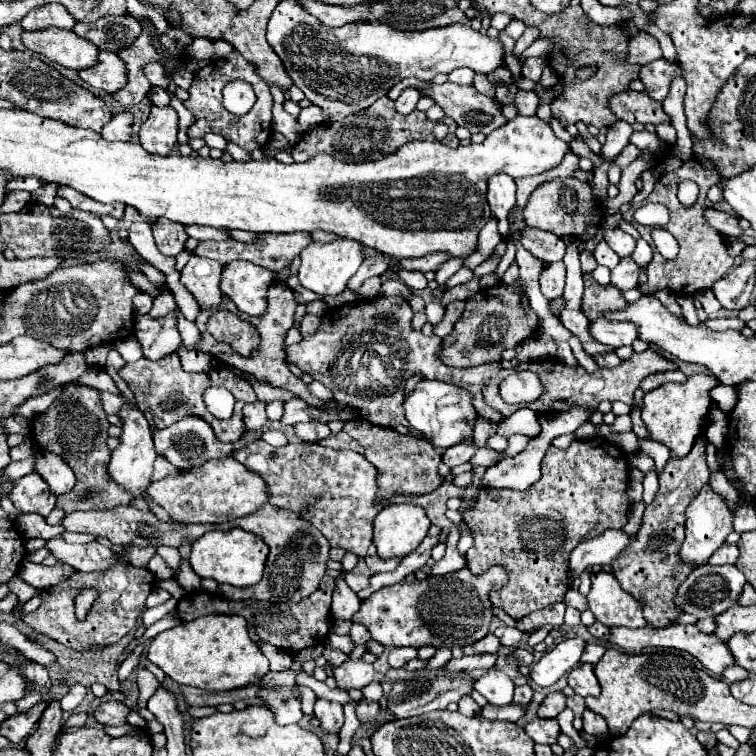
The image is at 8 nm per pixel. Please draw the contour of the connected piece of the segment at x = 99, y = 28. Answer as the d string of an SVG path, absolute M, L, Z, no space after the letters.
M122 15L122 17L102 17L96 23L76 23L74 33L88 39L98 49L120 51L142 33L142 27L136 21L136 17Z

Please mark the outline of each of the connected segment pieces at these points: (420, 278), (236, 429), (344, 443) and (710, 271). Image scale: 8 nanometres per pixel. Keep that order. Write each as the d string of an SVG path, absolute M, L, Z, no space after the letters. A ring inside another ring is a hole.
M402 269L402 271L396 271L396 273L414 291L420 291L420 289L426 289L428 287L428 281L426 281L424 273L420 273L420 271L404 271Z
M176 353L160 359L160 361L148 361L148 359L140 359L136 363L126 363L120 373L118 373L126 383L128 387L132 389L134 393L134 399L136 399L136 405L138 409L144 413L146 421L150 423L150 429L158 431L158 429L166 429L168 425L184 419L186 415L194 415L194 417L204 417L210 427L214 429L216 437L224 443L234 443L238 441L244 433L246 433L246 425L242 421L242 405L244 403L252 403L256 401L256 393L252 389L252 385L242 379L242 377L236 377L232 375L230 371L224 371L224 369L210 369L210 371L204 371L204 373L186 373L182 367L180 367L180 359ZM212 385L224 385L234 397L236 397L236 407L234 407L234 413L228 421L220 421L216 417L212 417L208 411L206 411L206 405L202 401L202 393L204 389L212 387Z
M344 431L334 433L334 435L326 437L324 441L318 441L318 445L330 447L330 449L348 449L348 451L354 451L354 453L364 451L364 447L358 441L352 441L352 437L348 437L348 433L344 433Z
M688 159L682 163L682 167L678 171L662 175L660 181L664 181L664 183L656 183L654 191L646 197L646 203L662 203L670 209L670 221L666 223L666 229L678 239L680 251L678 251L676 259L664 259L660 253L654 253L652 261L648 265L648 281L644 285L638 285L638 289L642 291L642 295L646 295L646 293L652 295L658 289L670 289L676 295L694 295L700 289L712 287L712 283L716 283L720 277L726 277L734 265L734 259L726 251L724 237L714 227L710 227L708 221L704 219L706 193L710 187L720 183L720 175L714 173L714 169L706 169L696 159ZM684 179L692 179L700 187L700 197L692 209L684 209L676 197L678 183Z

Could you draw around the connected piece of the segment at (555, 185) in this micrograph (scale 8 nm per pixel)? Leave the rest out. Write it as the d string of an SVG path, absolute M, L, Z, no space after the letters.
M574 177L568 179L552 179L544 185L540 185L540 189L536 189L526 207L524 207L524 223L528 227L538 227L544 231L552 231L558 237L582 237L586 227L590 225L602 225L604 217L604 209L602 205L594 199L592 195L592 187L590 183L578 181Z

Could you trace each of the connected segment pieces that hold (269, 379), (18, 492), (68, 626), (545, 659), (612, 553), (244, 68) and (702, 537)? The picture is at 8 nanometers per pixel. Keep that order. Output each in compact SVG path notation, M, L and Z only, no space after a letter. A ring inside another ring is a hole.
M274 281L268 285L268 307L266 313L262 315L261 318L250 317L245 313L239 312L235 305L231 310L237 313L242 320L248 321L253 324L259 332L260 335L260 353L256 353L256 357L250 357L250 359L244 359L244 357L238 357L236 351L230 351L228 345L224 343L214 343L214 337L206 331L206 321L208 317L212 314L213 310L211 309L200 309L198 317L196 317L196 327L200 331L200 339L196 343L196 351L202 351L202 353L208 353L208 355L214 355L218 361L224 361L224 363L230 363L234 365L236 369L244 371L244 373L250 373L254 375L258 381L270 385L270 387L278 387L278 389L286 389L290 391L294 397L300 397L302 401L306 401L310 407L316 407L316 409L324 409L324 411L330 411L330 409L338 409L338 411L344 411L344 409L352 409L354 415L360 415L360 409L354 407L354 405L346 405L346 403L340 403L340 401L322 401L318 397L314 397L310 391L308 391L308 385L302 383L300 379L296 379L292 375L292 371L288 369L288 365L284 365L284 337L286 337L286 331L294 325L294 311L296 311L296 299L294 299L294 293L292 289L284 287L284 283L280 281Z
M28 473L18 479L8 497L22 513L40 513L42 517L48 517L56 505L56 497L38 473Z
M112 565L108 571L100 573L76 571L70 577L70 581L64 581L52 589L42 591L40 607L34 613L24 615L22 621L34 631L66 647L72 647L76 651L90 651L94 647L104 647L120 641L132 627L136 627L138 617L144 611L144 601L152 589L154 589L154 575L148 569L138 569L132 565ZM82 587L96 587L100 591L100 597L96 599L90 615L84 621L76 619L74 613L74 595Z
M580 637L564 639L552 651L544 653L536 665L532 665L530 677L534 679L534 683L542 687L554 685L562 675L566 675L570 669L574 669L580 663L584 647L586 641Z
M608 529L608 533L602 533L592 541L580 543L570 553L570 571L574 575L580 575L588 567L608 565L622 553L628 541L632 541L632 537L626 537L626 533L620 533L618 529Z
M232 51L230 55L226 55L222 61L216 61L204 69L200 69L192 81L192 87L188 89L190 93L190 99L184 101L184 107L194 115L194 123L188 127L188 137L204 137L206 133L218 133L222 135L224 139L240 145L242 149L246 151L254 151L254 149L260 149L264 143L260 141L260 137L270 137L270 131L272 131L272 95L268 91L268 85L266 81L256 73L254 65L250 61L246 61L238 51ZM234 79L244 79L248 81L252 87L254 87L254 93L256 93L256 103L254 103L254 109L252 113L244 115L242 119L240 117L234 117L230 115L224 107L222 107L222 87L228 83L228 81L234 81Z
M704 485L686 509L686 539L680 549L682 561L692 563L696 567L704 565L710 559L710 555L726 541L728 533L732 531L732 519L734 519L734 513L726 505L724 497L718 495L716 491L712 491L710 485Z

